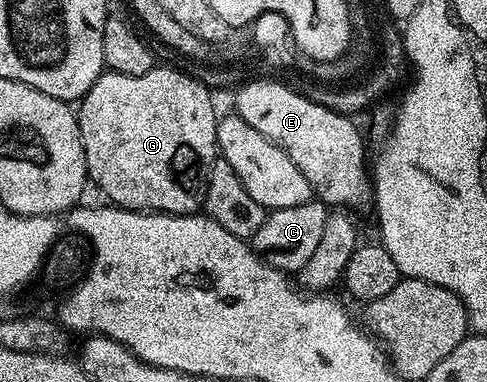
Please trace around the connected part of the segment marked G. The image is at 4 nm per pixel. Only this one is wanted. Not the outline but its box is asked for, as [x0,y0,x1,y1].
[77,66,220,216]

